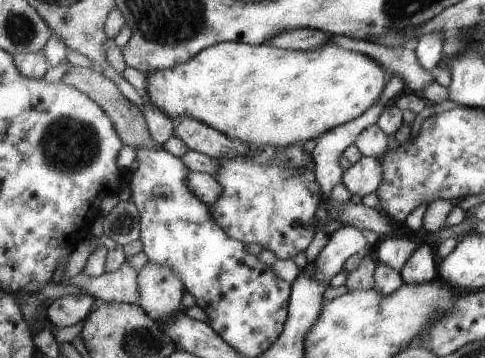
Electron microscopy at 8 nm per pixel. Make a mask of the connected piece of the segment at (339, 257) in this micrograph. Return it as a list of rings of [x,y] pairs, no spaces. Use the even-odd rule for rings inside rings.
[[[346,225],[334,232],[329,243],[322,249],[316,263],[316,278],[329,283],[335,275],[344,271],[350,257],[365,251],[369,241],[362,229]]]

